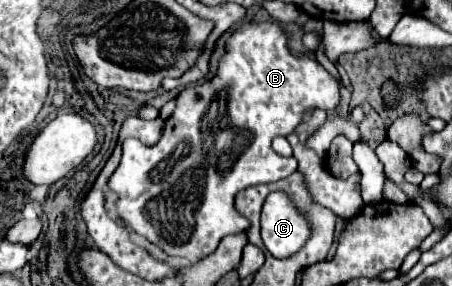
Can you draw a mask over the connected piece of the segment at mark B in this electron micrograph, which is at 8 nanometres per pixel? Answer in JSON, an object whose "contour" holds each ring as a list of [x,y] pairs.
{"contour":[[[261,21],[261,23],[245,23],[241,27],[237,27],[233,31],[233,35],[229,37],[227,41],[227,47],[225,47],[225,55],[221,57],[219,61],[219,67],[217,67],[217,73],[211,81],[207,83],[201,83],[201,85],[193,85],[193,87],[187,87],[183,89],[177,97],[175,97],[175,111],[173,115],[165,121],[165,129],[163,129],[163,137],[159,139],[157,145],[153,147],[147,147],[147,145],[141,145],[141,141],[137,139],[125,139],[123,141],[123,157],[121,157],[121,163],[119,167],[115,169],[115,173],[109,177],[109,183],[107,187],[117,195],[117,203],[115,203],[115,209],[117,209],[117,217],[121,217],[135,233],[147,237],[151,243],[159,245],[167,255],[175,255],[175,257],[183,257],[187,259],[189,263],[197,263],[201,259],[205,259],[209,253],[213,253],[219,245],[219,241],[225,237],[225,235],[233,235],[233,233],[241,233],[241,231],[247,231],[249,229],[249,219],[243,219],[243,215],[235,209],[235,195],[247,187],[253,187],[253,185],[261,185],[261,183],[275,183],[279,179],[285,179],[289,177],[293,171],[297,171],[297,161],[295,159],[283,159],[281,155],[273,153],[271,149],[271,141],[275,137],[287,137],[291,135],[297,125],[301,123],[303,115],[311,109],[323,109],[323,111],[335,111],[335,107],[339,105],[339,79],[335,75],[331,75],[321,63],[317,61],[311,61],[309,57],[295,57],[289,47],[287,47],[287,39],[285,39],[285,31],[279,23],[275,21]]]}

